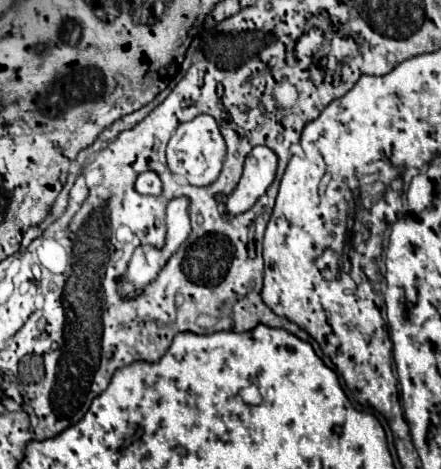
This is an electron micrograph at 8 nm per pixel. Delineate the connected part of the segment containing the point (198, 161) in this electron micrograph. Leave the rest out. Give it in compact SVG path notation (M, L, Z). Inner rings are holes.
M199 115L193 121L181 123L167 143L169 171L183 175L195 187L211 185L219 177L221 167L223 167L223 157L225 157L225 139L223 139L215 119L209 115Z

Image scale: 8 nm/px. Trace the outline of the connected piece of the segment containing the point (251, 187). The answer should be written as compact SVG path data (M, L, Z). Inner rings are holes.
M253 147L245 159L243 177L227 199L227 215L235 217L249 211L275 179L277 155L269 147Z

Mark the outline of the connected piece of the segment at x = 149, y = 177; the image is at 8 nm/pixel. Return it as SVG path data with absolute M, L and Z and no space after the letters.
M155 171L139 173L139 177L135 181L135 189L141 195L157 195L157 193L161 193L161 179L157 177Z

